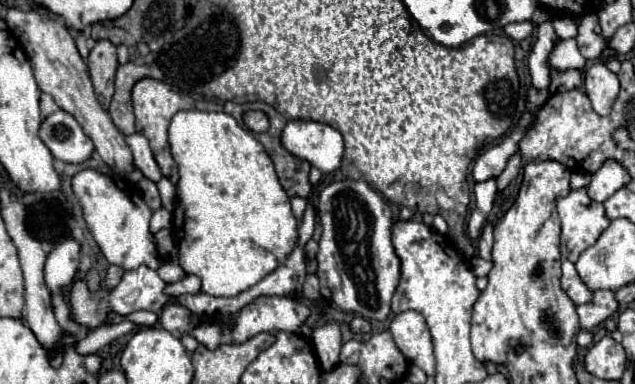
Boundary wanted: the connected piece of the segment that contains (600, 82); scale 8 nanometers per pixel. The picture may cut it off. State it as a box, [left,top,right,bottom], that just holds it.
[585,61,619,115]

